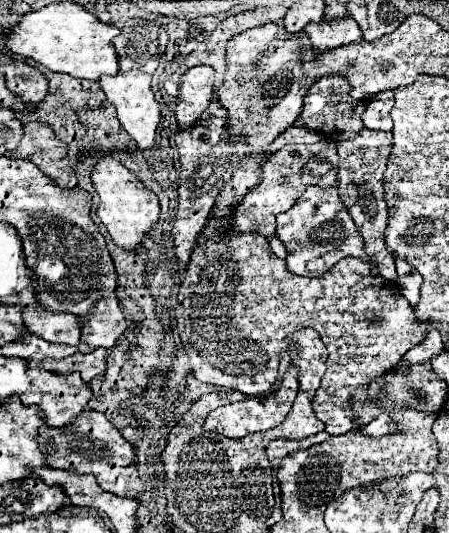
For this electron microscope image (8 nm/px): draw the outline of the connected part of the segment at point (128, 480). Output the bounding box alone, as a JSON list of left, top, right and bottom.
[39,410,145,498]

